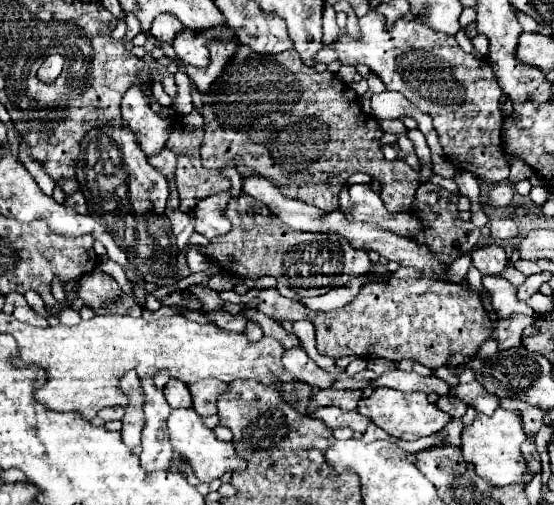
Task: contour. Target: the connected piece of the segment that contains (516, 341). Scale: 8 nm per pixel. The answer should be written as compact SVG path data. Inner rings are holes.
M494 312L494 317L498 319L494 339L498 341L498 349L510 349L510 347L520 347L522 345L522 329L534 323L534 317L528 315L512 315L508 319L499 319Z

